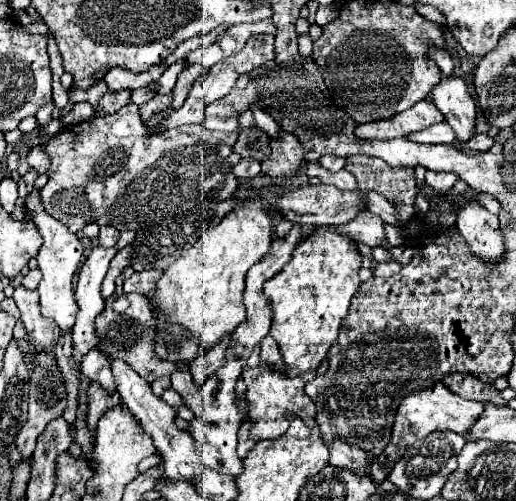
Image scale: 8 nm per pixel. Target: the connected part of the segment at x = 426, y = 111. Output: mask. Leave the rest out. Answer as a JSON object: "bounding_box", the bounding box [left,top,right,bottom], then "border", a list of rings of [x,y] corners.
{"bounding_box":[356,101,444,139],"border":[[[420,101],[412,109],[398,113],[396,117],[360,125],[356,129],[356,137],[360,137],[360,139],[396,139],[396,137],[406,137],[406,133],[422,131],[440,121],[444,121],[442,113],[432,103]]]}

